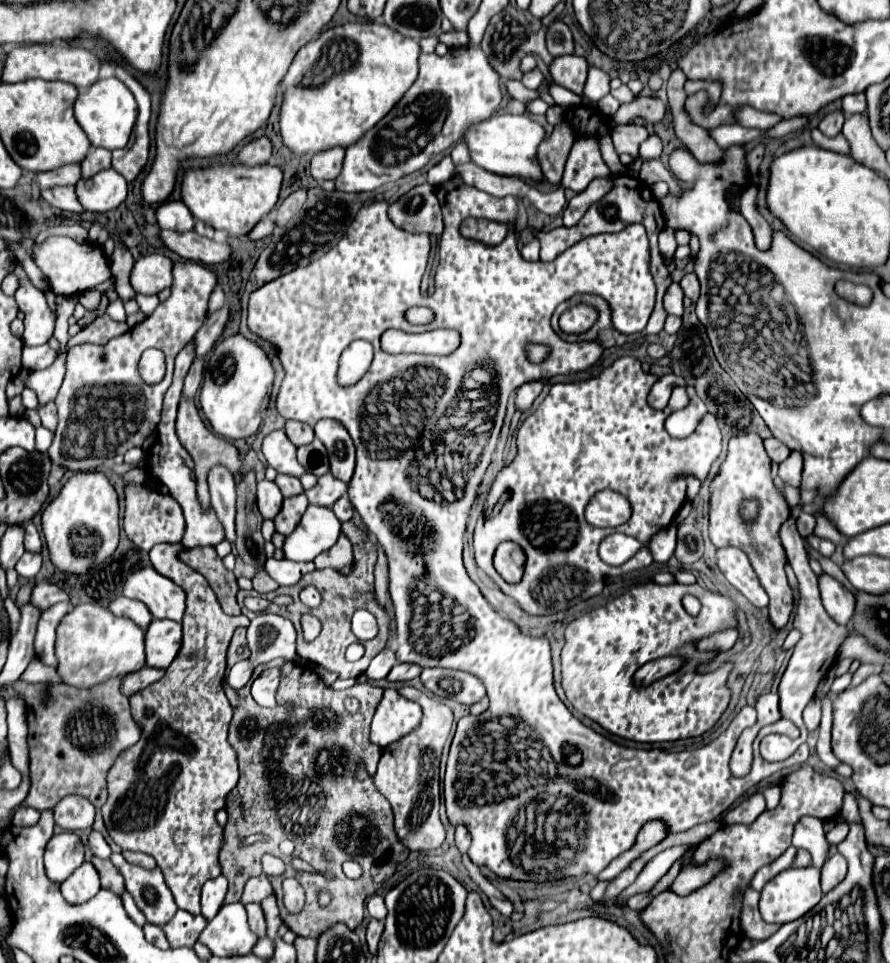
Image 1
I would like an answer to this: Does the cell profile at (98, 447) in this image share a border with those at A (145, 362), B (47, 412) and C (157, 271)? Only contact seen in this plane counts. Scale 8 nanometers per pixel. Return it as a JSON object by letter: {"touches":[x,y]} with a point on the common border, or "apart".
{"A":{"touches":[165,363]},"B":{"touches":[57,415]},"C":{"touches":[172,275]}}

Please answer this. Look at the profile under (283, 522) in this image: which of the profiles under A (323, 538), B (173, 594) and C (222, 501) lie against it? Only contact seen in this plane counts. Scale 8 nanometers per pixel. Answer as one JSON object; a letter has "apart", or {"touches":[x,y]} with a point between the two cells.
{"A":{"touches":[300,520]},"B":"apart","C":"apart"}

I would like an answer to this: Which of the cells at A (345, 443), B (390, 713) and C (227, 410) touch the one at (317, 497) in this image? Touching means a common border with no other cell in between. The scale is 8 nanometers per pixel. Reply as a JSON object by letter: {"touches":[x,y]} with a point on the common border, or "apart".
{"A":{"touches":[338,478]},"B":"apart","C":"apart"}

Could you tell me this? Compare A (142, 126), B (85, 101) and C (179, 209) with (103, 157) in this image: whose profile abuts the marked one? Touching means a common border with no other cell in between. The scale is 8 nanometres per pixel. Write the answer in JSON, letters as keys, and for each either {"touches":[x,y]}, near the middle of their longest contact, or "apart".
{"A":{"touches":[111,159]},"B":{"touches":[103,148]},"C":"apart"}

